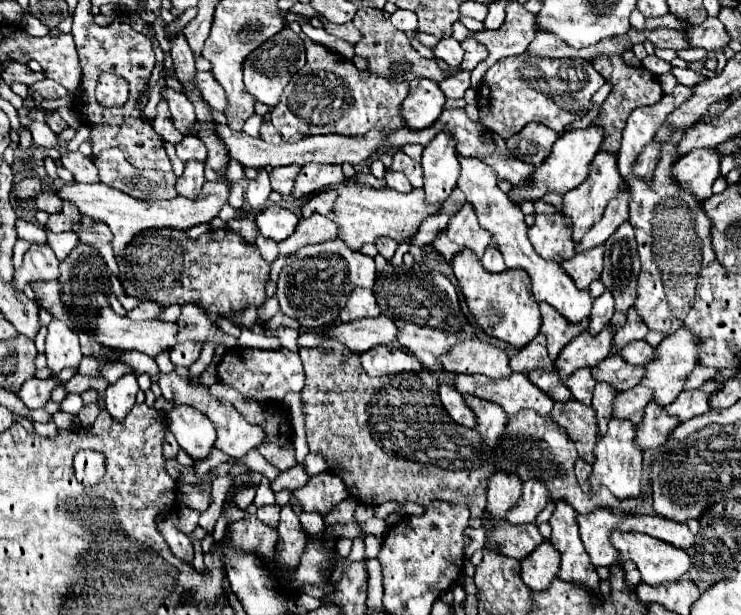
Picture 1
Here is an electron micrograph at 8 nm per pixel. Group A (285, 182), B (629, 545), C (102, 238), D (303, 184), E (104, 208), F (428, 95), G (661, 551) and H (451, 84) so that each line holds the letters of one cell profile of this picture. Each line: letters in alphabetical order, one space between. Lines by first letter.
A
B G
C
D
E
F
H

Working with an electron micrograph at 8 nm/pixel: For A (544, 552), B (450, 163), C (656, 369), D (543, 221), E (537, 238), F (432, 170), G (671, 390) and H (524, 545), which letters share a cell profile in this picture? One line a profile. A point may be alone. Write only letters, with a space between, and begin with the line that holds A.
A
B F
C G
D E
H

